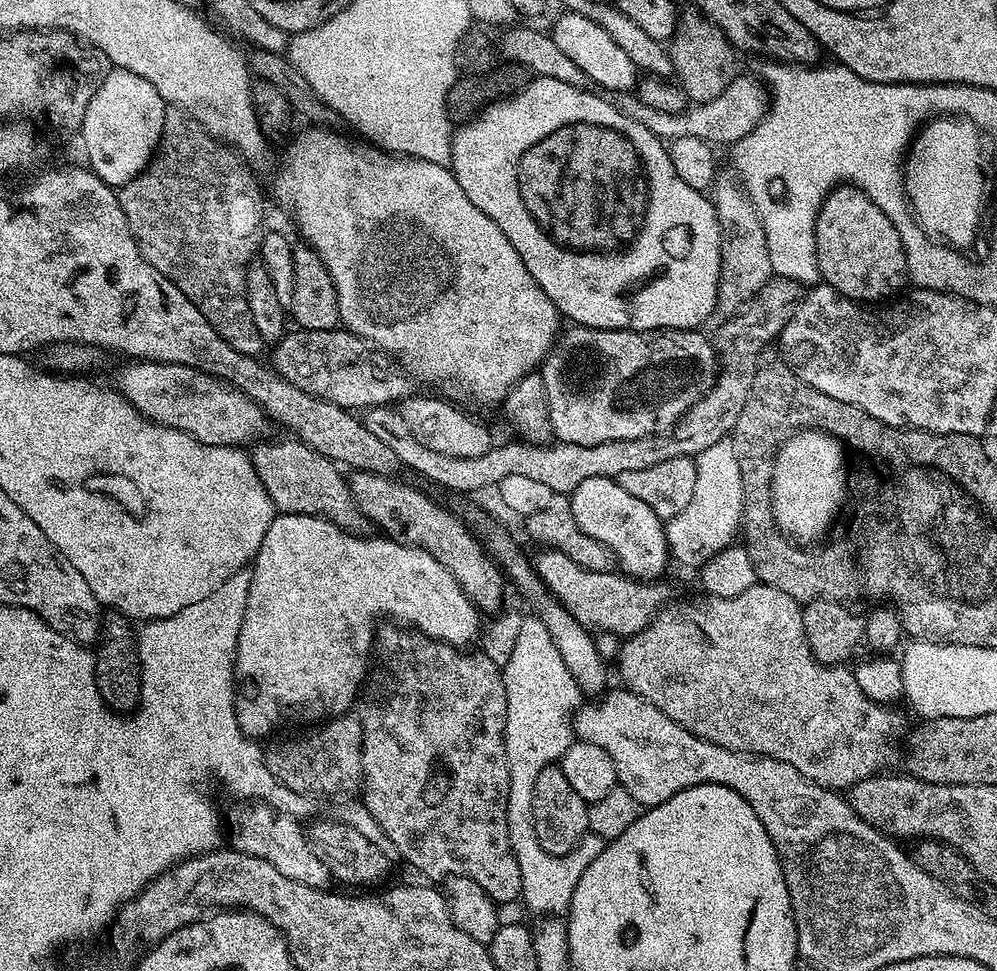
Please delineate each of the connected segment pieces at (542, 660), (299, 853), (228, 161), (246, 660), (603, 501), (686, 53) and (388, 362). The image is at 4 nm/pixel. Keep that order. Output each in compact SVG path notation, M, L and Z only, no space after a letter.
M530 614L524 616L522 627L518 629L518 639L516 639L514 650L510 654L510 662L506 662L506 666L502 669L504 674L504 685L506 686L506 730L504 731L504 745L506 746L506 762L510 770L510 790L506 798L506 826L510 834L510 846L514 850L514 858L518 858L518 870L522 870L522 904L525 904L532 912L537 912L540 918L560 918L567 913L572 895L574 894L574 886L578 886L578 878L582 878L582 870L586 870L586 866L590 866L590 862L594 862L594 858L598 858L598 854L602 854L606 841L600 836L586 834L580 839L580 845L570 853L569 856L555 856L546 850L542 850L542 846L538 842L538 834L534 830L534 822L532 821L532 799L534 798L534 782L538 782L538 774L542 774L542 770L546 767L555 765L561 756L566 754L566 750L574 742L574 717L576 709L582 703L582 693L578 682L574 678L574 674L570 672L570 666L566 666L566 662L562 660L562 654L558 652L558 646L554 644L554 638L550 636L550 630L546 628L544 623L540 621L539 615Z
M240 802L237 808L226 812L226 832L232 835L231 847L242 854L250 854L254 858L262 858L262 862L270 862L274 870L286 874L286 878L294 878L294 882L302 882L302 886L327 889L334 877L326 866L324 859L312 847L308 839L305 825L300 825L295 815L281 810L267 802Z
M168 106L165 110L165 124L162 126L161 138L152 159L132 181L119 189L118 195L122 214L126 214L126 222L130 226L130 234L134 234L134 242L138 242L138 250L146 258L146 262L150 262L150 266L154 266L158 274L170 278L170 282L174 282L174 286L178 286L178 290L182 290L182 294L186 294L186 298L190 298L190 302L194 302L194 306L202 310L206 322L210 322L210 326L214 326L214 330L218 330L218 334L230 346L234 346L234 350L247 356L259 357L260 351L265 351L266 345L264 339L260 337L258 326L254 326L254 318L250 314L250 306L246 298L246 270L260 251L262 239L260 223L264 220L264 208L260 205L260 188L256 185L251 170L244 164L247 164L245 157L241 156L235 148L229 148L227 144L213 138L190 113L183 112L175 106Z
M289 512L278 514L270 522L270 530L266 530L266 538L262 538L262 546L256 552L256 559L252 561L250 567L252 569L252 581L250 582L250 594L246 598L246 614L242 618L242 630L238 630L238 646L236 647L236 717L238 718L238 726L244 732L244 735L249 738L261 738L260 736L268 736L276 727L279 726L283 720L316 720L315 722L327 722L337 716L345 715L349 711L348 708L357 703L360 689L370 671L370 657L374 652L374 641L376 639L376 633L378 631L378 625L381 622L395 622L400 626L407 626L409 629L415 630L420 633L421 636L429 636L435 640L441 640L447 644L453 644L455 648L461 650L467 649L469 646L481 639L482 636L482 624L480 628L480 619L482 619L482 613L471 597L464 592L462 586L458 584L457 579L454 578L454 574L450 574L450 570L446 570L446 566L442 566L442 562L437 562L434 558L430 558L430 554L426 554L426 550L421 548L415 548L409 544L399 544L396 540L390 540L383 534L375 534L376 536L369 535L365 538L363 535L346 532L344 529L338 527L334 522L330 522L326 518L321 516L307 516L306 514L290 514Z
M586 478L570 494L574 522L582 530L582 534L590 534L590 538L598 538L604 546L610 546L616 555L619 571L635 580L659 581L660 576L670 565L668 550L668 530L665 521L660 519L654 510L642 498L634 498L613 478Z
M695 10L681 11L676 22L676 33L673 34L666 51L672 57L672 71L680 89L688 95L692 104L705 104L726 86L730 86L732 79L737 76L736 68L737 49L732 47L731 42L722 34L722 30Z
M336 328L293 331L289 331L276 341L271 349L271 352L273 352L270 364L279 376L286 378L286 382L298 386L298 390L306 390L306 394L317 396L326 402L337 404L338 407L349 410L367 410L392 406L399 401L407 400L409 396L413 395L413 377L387 352L380 351L379 348L369 344L367 340L363 340L360 336Z

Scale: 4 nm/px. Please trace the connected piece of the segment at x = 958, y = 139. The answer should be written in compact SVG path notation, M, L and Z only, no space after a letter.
M941 116L927 121L917 131L904 162L904 193L908 195L916 223L929 237L938 240L946 236L959 244L971 240L980 195L979 144L976 143L976 131L971 120L959 116Z

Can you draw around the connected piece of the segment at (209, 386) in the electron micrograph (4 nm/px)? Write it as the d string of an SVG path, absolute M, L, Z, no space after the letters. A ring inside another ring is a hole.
M128 362L120 372L118 391L147 420L176 428L210 446L244 446L247 440L263 437L266 415L245 392L197 368L181 364ZM261 435L261 436L260 436ZM255 436L260 436L256 437Z

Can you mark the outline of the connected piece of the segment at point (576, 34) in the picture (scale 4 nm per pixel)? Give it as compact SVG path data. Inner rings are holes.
M564 12L557 18L556 25L550 28L550 35L558 50L562 50L562 54L566 54L566 58L570 58L570 62L582 70L582 74L594 78L597 89L605 93L610 90L630 92L635 89L638 83L636 64L626 55L626 50L622 50L622 46L618 46L618 42L614 42L614 38L610 38L602 26L598 26L598 22L577 12Z

